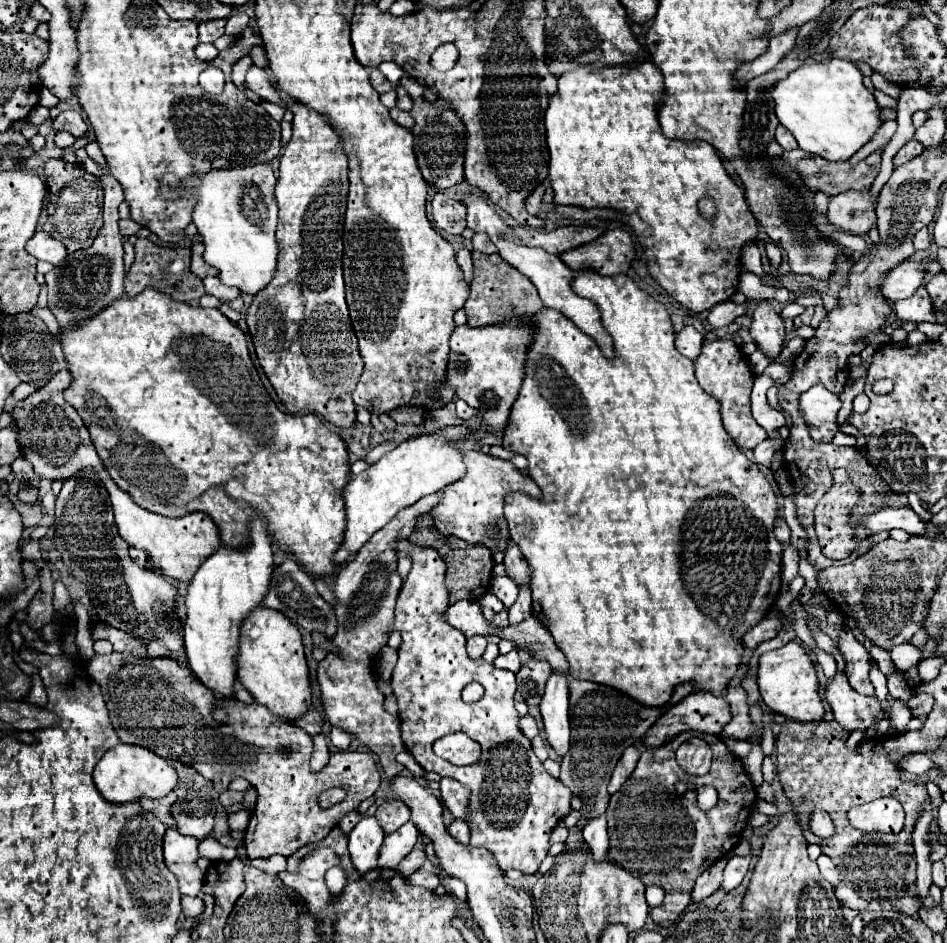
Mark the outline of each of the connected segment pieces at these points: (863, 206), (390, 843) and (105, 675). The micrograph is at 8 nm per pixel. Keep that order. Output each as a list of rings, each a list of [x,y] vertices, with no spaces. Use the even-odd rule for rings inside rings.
[[[848,190],[830,198],[828,220],[850,234],[864,236],[872,226],[876,226],[876,196],[866,192]]]
[[[406,822],[400,830],[396,830],[392,834],[386,834],[384,844],[380,848],[378,866],[394,870],[398,866],[398,862],[408,852],[412,852],[412,848],[416,844],[416,838],[418,838],[418,830],[416,830],[416,826],[412,822]]]
[[[112,652],[112,654],[108,654],[108,656],[100,656],[100,654],[94,654],[88,662],[86,662],[86,672],[90,674],[90,678],[102,688],[102,696],[104,696],[104,702],[106,702],[106,706],[108,706],[108,710],[110,710],[110,722],[112,722],[112,726],[114,726],[114,730],[116,730],[116,734],[118,734],[118,738],[124,742],[124,744],[134,744],[134,746],[142,746],[142,748],[148,748],[148,750],[152,750],[154,754],[158,754],[158,756],[162,756],[162,758],[170,758],[170,760],[178,760],[178,762],[182,762],[182,764],[188,764],[188,766],[192,766],[198,774],[202,774],[206,780],[210,780],[210,782],[214,782],[214,786],[216,786],[216,792],[226,792],[228,790],[228,784],[234,780],[234,778],[246,778],[258,793],[257,803],[254,808],[253,814],[256,818],[250,818],[250,824],[248,824],[248,828],[246,828],[246,836],[244,836],[244,846],[246,846],[246,854],[248,854],[248,858],[270,858],[270,856],[274,856],[274,854],[282,854],[282,856],[290,856],[292,852],[296,852],[298,848],[302,848],[302,846],[306,846],[306,844],[312,844],[312,842],[320,842],[322,838],[326,838],[328,836],[328,832],[342,820],[342,816],[344,814],[348,814],[350,810],[354,810],[354,808],[358,808],[360,806],[360,802],[364,802],[366,798],[370,798],[376,790],[378,790],[378,786],[380,786],[380,774],[378,774],[378,768],[376,768],[376,762],[374,762],[374,758],[372,758],[372,754],[364,754],[364,752],[336,752],[336,754],[332,754],[330,756],[330,764],[322,770],[322,772],[318,772],[318,774],[312,774],[310,772],[310,754],[312,754],[312,738],[302,730],[302,728],[298,728],[296,724],[286,724],[286,722],[282,722],[282,720],[278,720],[278,718],[274,718],[272,714],[270,714],[270,710],[268,708],[264,708],[264,706],[260,706],[260,704],[243,704],[242,702],[238,702],[238,700],[234,698],[230,698],[228,700],[223,701],[223,706],[228,714],[228,724],[218,724],[214,718],[212,718],[212,708],[214,708],[214,694],[200,682],[200,680],[196,680],[194,678],[194,674],[192,674],[192,670],[188,668],[188,666],[184,666],[184,664],[180,664],[176,658],[150,658],[150,656],[134,656],[134,654],[120,654],[120,652]],[[344,784],[348,784],[348,796],[346,796],[346,800],[344,802],[340,802],[340,804],[336,804],[336,806],[332,806],[332,808],[328,808],[328,810],[320,810],[318,808],[318,794],[322,792],[322,790],[328,790],[328,788],[334,788],[334,786],[344,786]]]

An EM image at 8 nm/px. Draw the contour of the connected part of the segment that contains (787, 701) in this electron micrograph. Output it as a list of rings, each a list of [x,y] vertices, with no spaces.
[[[792,640],[778,650],[760,656],[758,686],[764,704],[786,718],[796,722],[822,722],[824,720],[824,700],[820,696],[820,682],[816,678],[816,668],[812,658],[806,654],[800,642]]]

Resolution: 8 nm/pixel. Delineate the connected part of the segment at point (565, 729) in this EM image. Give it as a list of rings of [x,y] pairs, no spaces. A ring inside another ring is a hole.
[[[552,672],[544,698],[540,702],[540,714],[544,722],[544,736],[560,758],[570,748],[570,718],[568,718],[568,682],[562,674]]]

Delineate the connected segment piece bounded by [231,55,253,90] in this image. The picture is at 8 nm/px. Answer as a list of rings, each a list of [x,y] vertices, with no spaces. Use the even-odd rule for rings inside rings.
[[[248,55],[241,58],[232,69],[232,81],[241,90],[247,89],[246,87],[244,87],[244,77],[252,64],[252,59]]]

